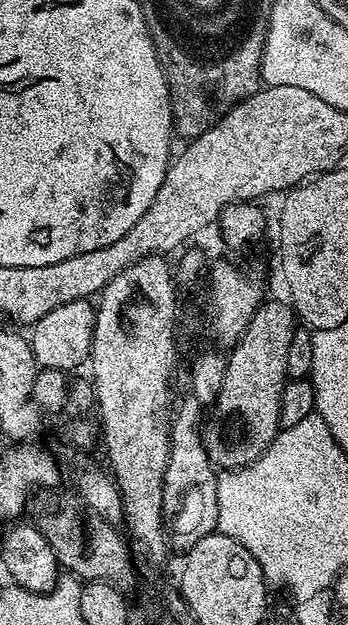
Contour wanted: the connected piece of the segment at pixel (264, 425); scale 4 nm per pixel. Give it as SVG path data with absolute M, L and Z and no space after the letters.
M263 299L256 314L248 322L244 334L226 356L224 382L213 397L214 409L209 409L202 430L204 450L218 470L233 470L248 466L268 450L280 431L278 414L282 391L288 379L288 345L296 327L296 313L285 299Z

